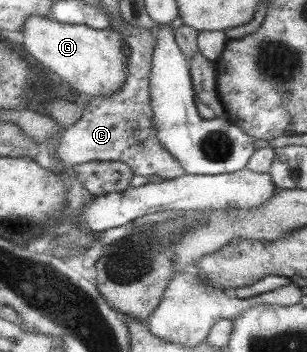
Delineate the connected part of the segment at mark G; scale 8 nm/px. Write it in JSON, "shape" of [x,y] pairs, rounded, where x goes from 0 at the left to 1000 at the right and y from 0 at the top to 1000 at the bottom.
{"shape":[[[98,45],[68,94],[75,136],[257,267],[283,267],[290,278],[355,273],[404,236],[417,156],[394,145],[397,102],[362,80],[303,82],[274,68],[212,68],[160,48]]]}

